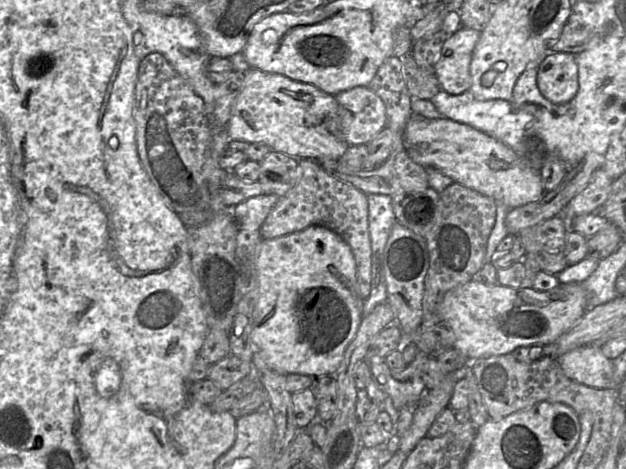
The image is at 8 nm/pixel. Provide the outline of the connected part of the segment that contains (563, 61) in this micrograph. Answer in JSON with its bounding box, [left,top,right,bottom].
[537,52,579,104]

